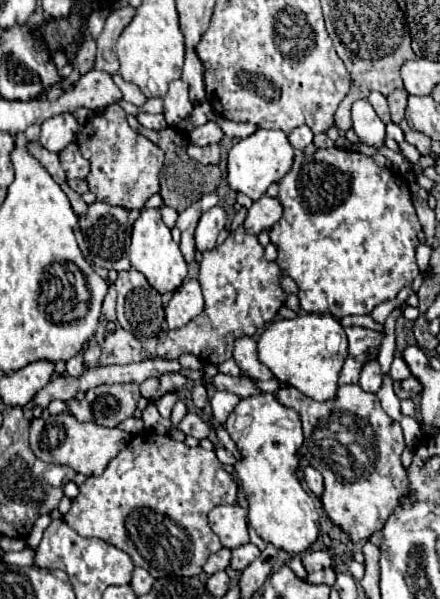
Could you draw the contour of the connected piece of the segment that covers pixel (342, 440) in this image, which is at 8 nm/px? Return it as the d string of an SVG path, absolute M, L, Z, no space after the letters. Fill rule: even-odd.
M287 385L277 391L277 399L285 407L293 407L295 411L299 411L303 419L305 443L299 449L299 453L325 479L321 503L329 519L335 525L339 525L345 533L349 533L353 541L369 539L373 533L381 531L393 509L399 505L399 499L407 495L407 471L401 465L401 453L405 449L401 425L383 411L377 395L365 393L359 385L341 385L339 395L333 401L315 401L297 391L295 387Z

